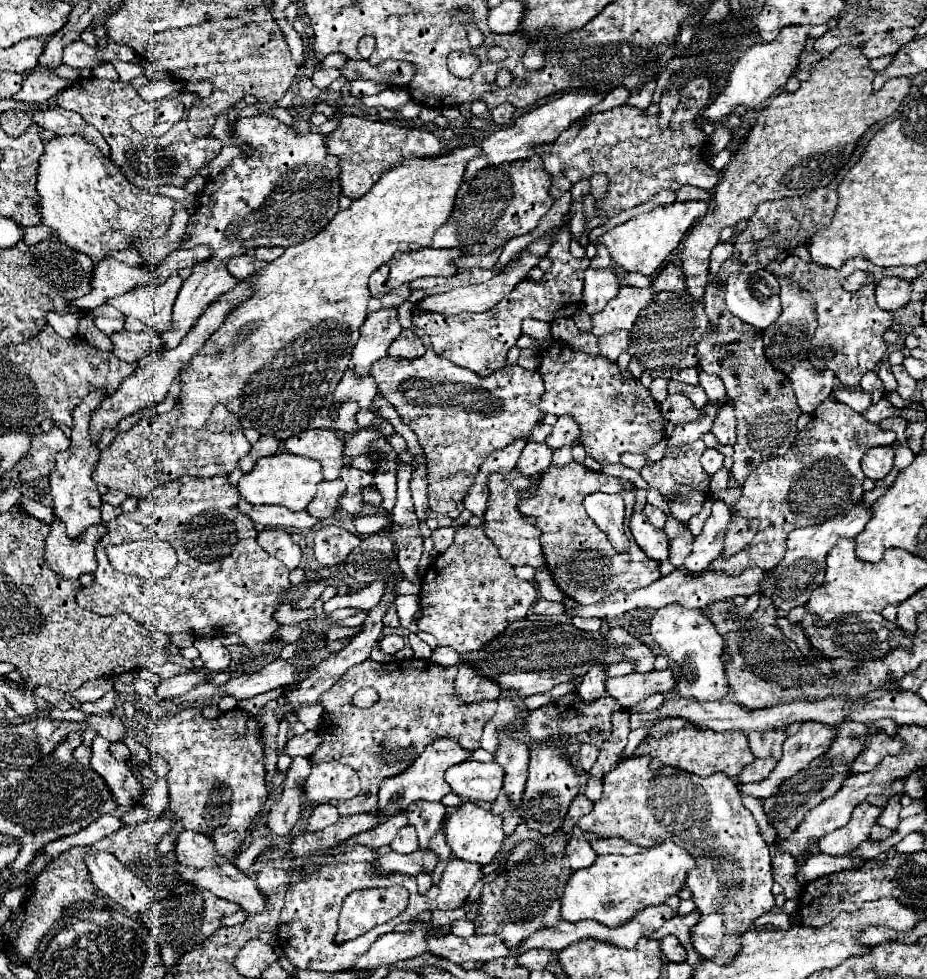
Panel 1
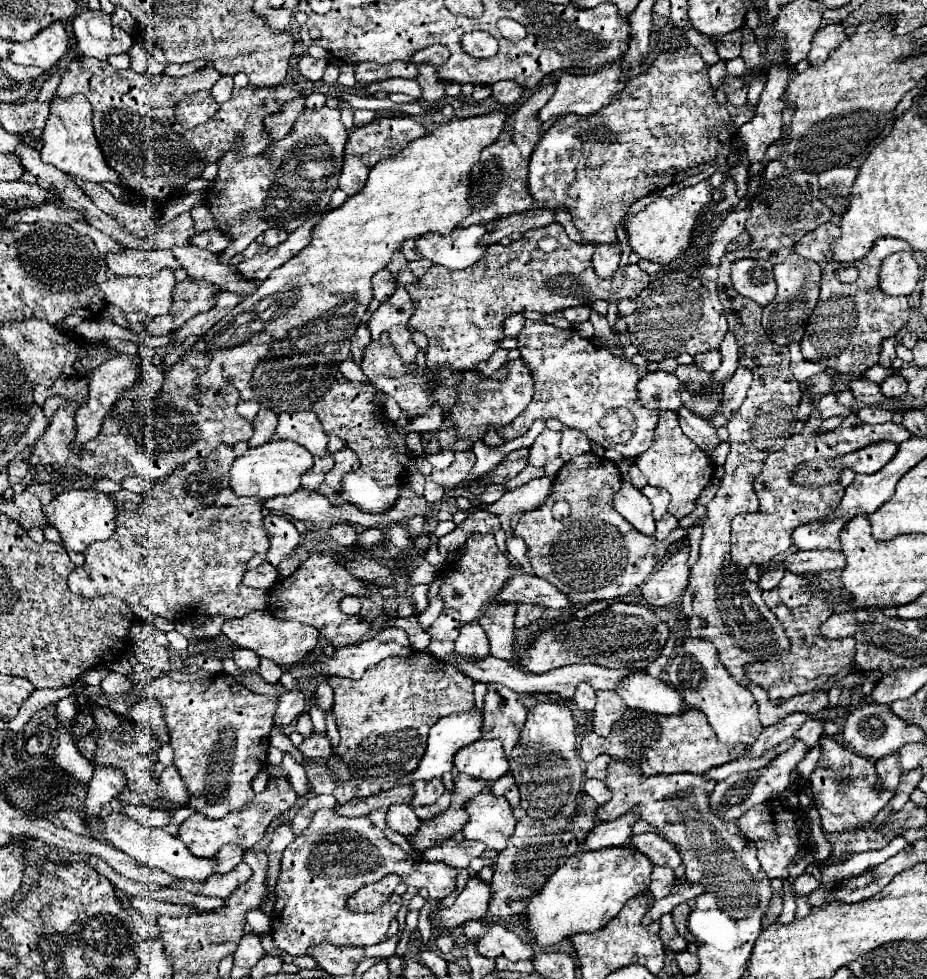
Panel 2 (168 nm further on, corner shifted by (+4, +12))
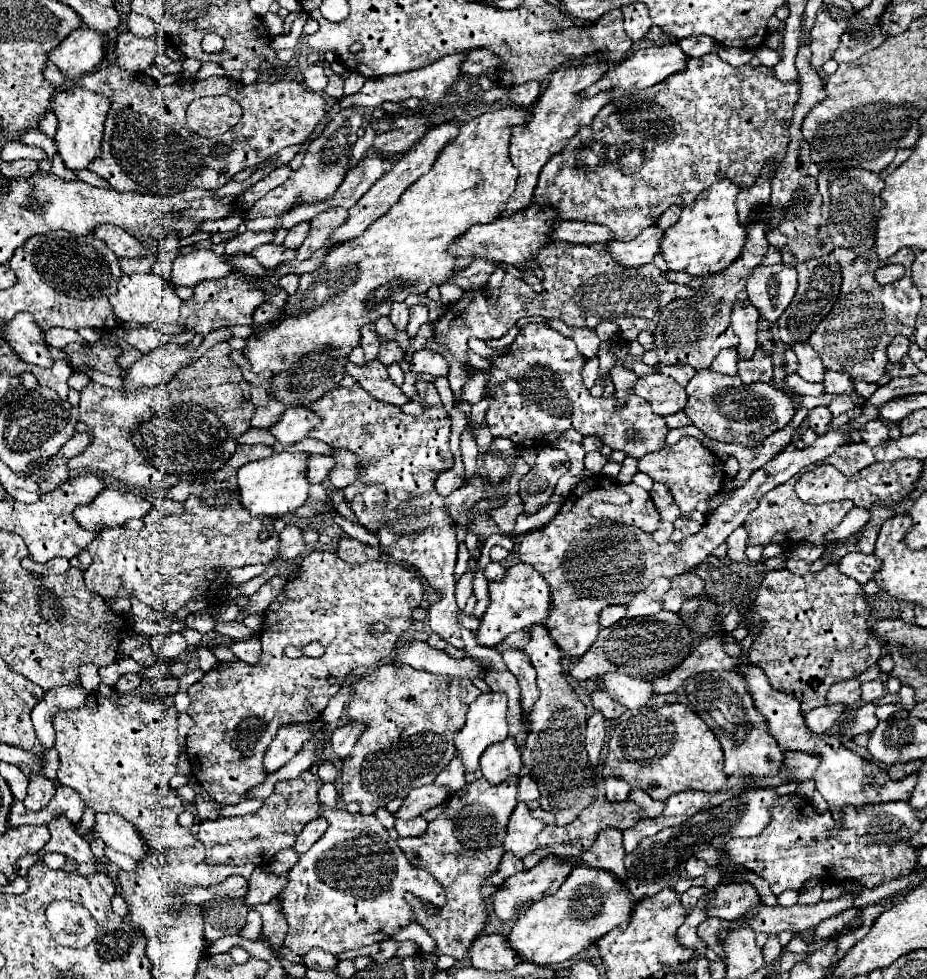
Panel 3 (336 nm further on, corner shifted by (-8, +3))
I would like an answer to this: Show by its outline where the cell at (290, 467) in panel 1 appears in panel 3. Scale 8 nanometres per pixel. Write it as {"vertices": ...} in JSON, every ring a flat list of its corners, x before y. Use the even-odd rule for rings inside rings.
{"vertices":[[272,453,272,457,252,461,238,469,238,487,242,505,254,515,286,515,294,513,308,499,308,453]]}

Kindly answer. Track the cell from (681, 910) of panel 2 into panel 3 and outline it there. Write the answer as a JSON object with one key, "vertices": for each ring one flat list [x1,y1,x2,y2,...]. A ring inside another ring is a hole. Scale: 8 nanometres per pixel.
{"vertices":[[708,917,706,921,702,921,698,925,698,937,722,959,724,957,724,949,716,937,716,933,720,929,734,929,738,921,724,921,724,919,718,919,718,917]]}

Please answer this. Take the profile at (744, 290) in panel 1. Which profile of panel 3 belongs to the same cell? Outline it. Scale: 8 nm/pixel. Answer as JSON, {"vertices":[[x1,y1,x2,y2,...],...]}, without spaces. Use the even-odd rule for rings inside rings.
{"vertices":[[758,265,748,273,746,293,752,305,768,321,778,321,796,293,796,269,786,265]]}

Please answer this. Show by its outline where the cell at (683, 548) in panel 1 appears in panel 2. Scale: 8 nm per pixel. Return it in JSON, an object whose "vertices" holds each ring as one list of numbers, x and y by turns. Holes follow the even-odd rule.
{"vertices":[[662,516,660,520,656,520,656,538,664,538,664,536,668,536,668,532,672,532,672,528,678,528,678,522,676,522,676,518,672,518,672,516]]}

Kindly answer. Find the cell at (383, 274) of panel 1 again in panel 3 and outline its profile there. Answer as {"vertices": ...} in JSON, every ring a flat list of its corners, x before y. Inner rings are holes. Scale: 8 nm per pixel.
{"vertices":[[404,301,392,303,392,313,390,313,390,321,394,323,394,327,398,331,404,331,408,325,408,305]]}

